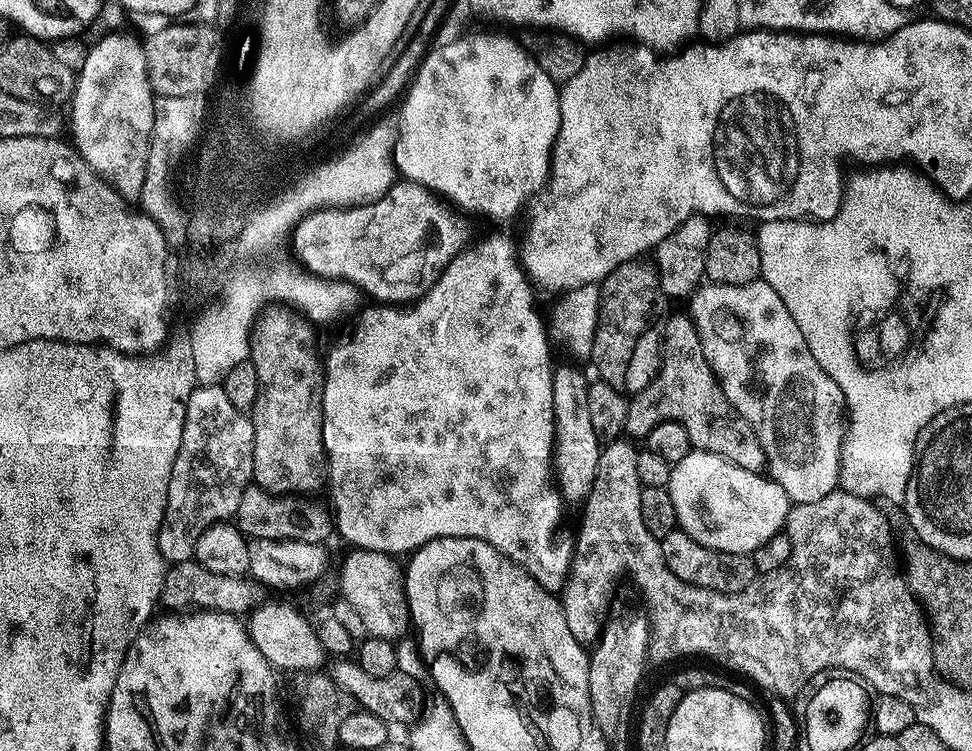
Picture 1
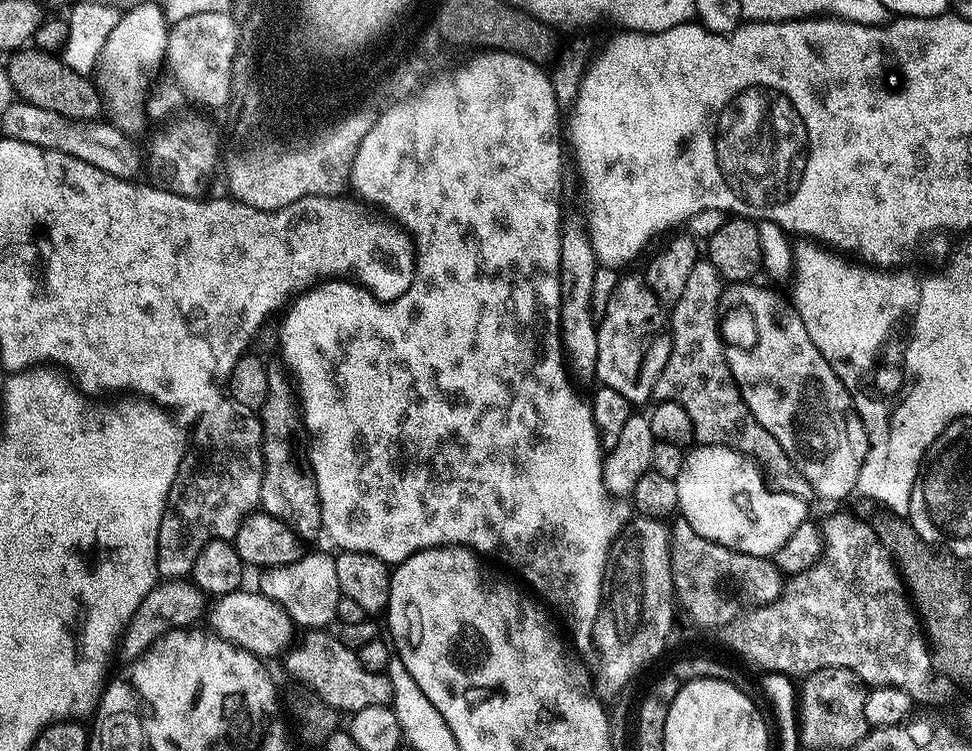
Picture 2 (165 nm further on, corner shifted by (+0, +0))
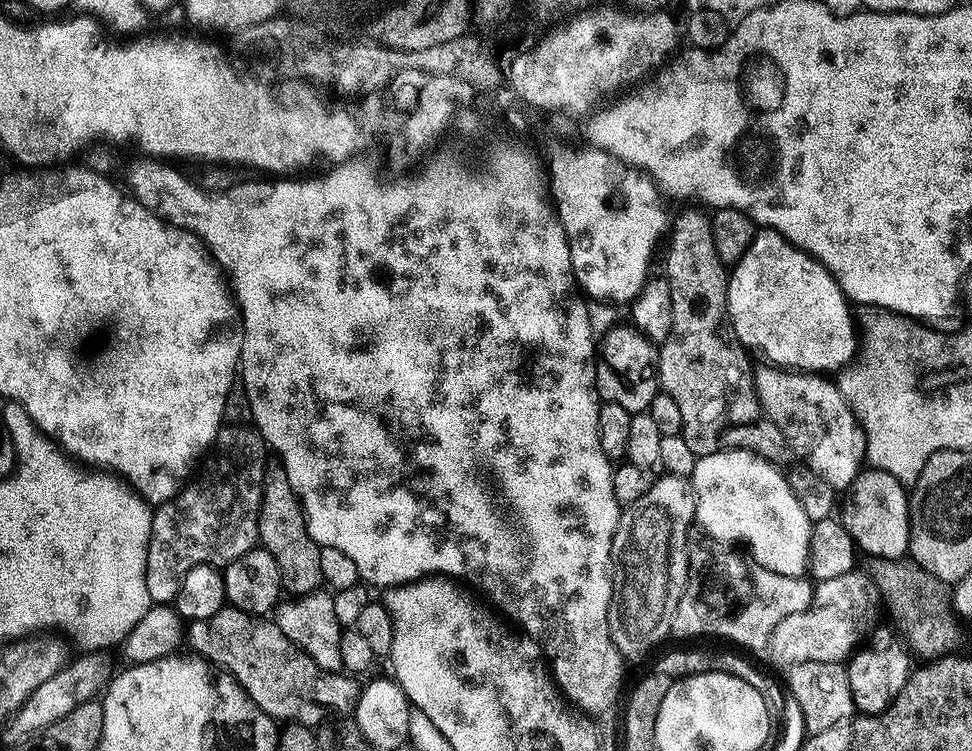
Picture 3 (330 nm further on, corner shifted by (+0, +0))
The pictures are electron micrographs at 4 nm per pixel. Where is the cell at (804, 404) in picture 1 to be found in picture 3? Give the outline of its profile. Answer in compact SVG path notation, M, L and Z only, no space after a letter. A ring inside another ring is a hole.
M767 362L761 365L754 372L761 413L782 430L793 453L804 459L801 460L803 467L821 476L832 488L849 488L865 463L866 442L856 415L842 398L839 388L831 379L814 372L789 370Z

